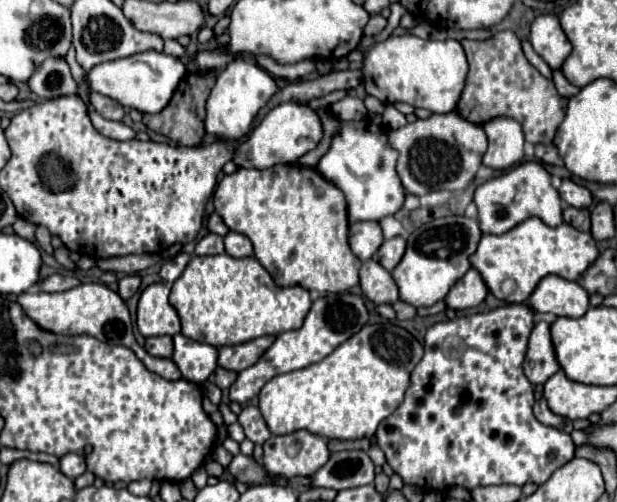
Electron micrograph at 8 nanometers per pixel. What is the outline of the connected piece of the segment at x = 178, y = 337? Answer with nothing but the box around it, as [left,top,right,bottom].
[171,334,217,384]

